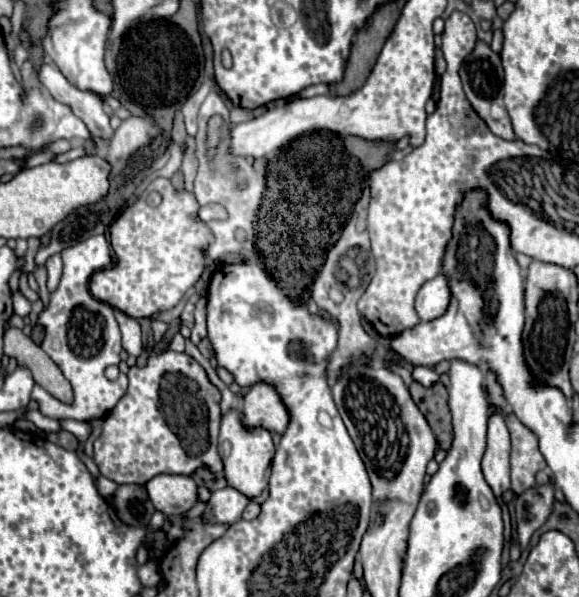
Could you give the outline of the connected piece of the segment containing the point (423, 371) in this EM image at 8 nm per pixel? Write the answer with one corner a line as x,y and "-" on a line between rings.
413,367
413,381
419,381
425,387
431,387
439,381
439,375
429,367

